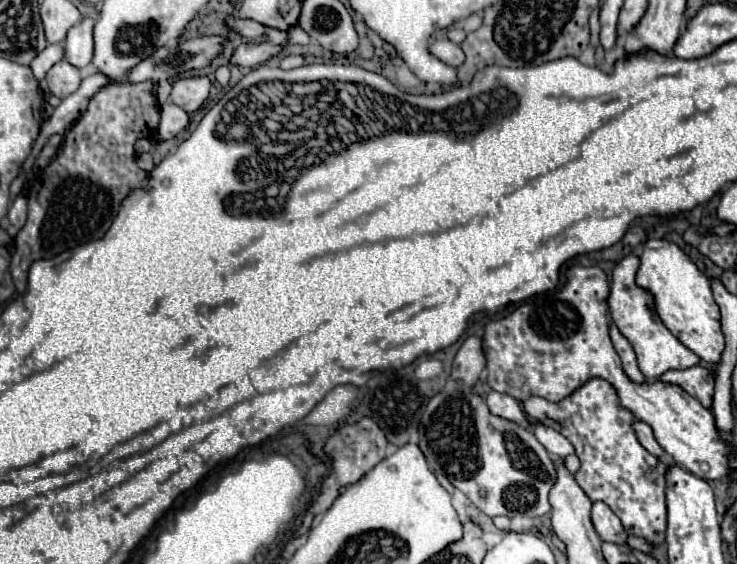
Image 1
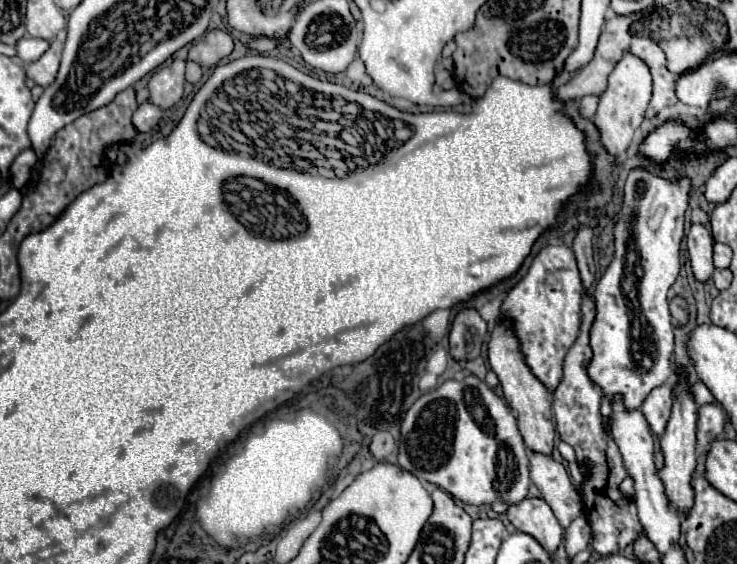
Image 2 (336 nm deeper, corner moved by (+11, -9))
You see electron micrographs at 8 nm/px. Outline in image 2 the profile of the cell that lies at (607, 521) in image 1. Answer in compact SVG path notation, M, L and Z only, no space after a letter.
M528 453L530 457L530 479L540 489L544 501L552 507L560 525L568 527L574 517L582 513L580 495L574 489L568 469L552 455Z

